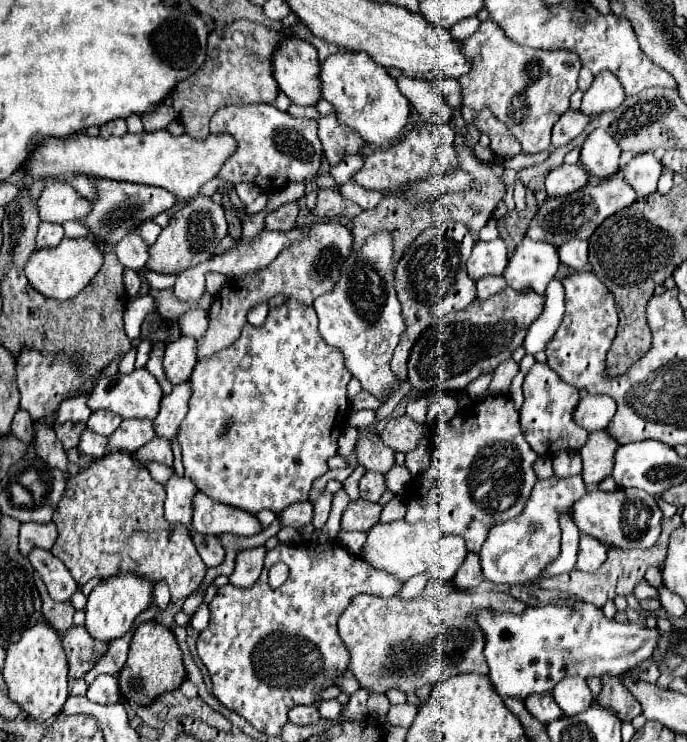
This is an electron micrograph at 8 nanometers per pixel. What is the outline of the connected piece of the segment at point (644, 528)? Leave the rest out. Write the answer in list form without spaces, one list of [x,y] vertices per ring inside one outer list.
[[[615,489],[611,493],[591,491],[573,507],[573,523],[581,533],[619,549],[649,549],[661,535],[661,509],[657,501],[641,489]]]

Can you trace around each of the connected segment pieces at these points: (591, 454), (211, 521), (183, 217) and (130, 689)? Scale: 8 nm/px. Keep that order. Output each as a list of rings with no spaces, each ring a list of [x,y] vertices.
[[[607,431],[589,433],[589,439],[581,449],[581,459],[585,455],[585,485],[589,489],[597,487],[613,473],[613,453],[617,447],[617,441],[613,441]]]
[[[203,493],[193,499],[193,529],[205,535],[231,533],[237,537],[253,537],[261,533],[261,523],[249,511],[217,503]]]
[[[199,195],[171,217],[169,225],[157,237],[157,243],[149,249],[147,267],[157,273],[177,275],[179,271],[209,261],[215,255],[215,249],[225,235],[227,235],[227,221],[225,221],[223,207],[215,203],[211,197]]]
[[[155,621],[141,623],[131,639],[127,663],[117,675],[121,699],[133,705],[149,705],[155,697],[177,689],[183,683],[183,679],[185,679],[185,669],[183,669],[181,649],[173,633]]]

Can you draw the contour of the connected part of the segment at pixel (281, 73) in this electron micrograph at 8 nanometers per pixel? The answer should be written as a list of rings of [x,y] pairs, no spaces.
[[[285,37],[271,57],[273,77],[279,89],[295,105],[315,105],[319,93],[319,59],[317,49],[299,39]]]

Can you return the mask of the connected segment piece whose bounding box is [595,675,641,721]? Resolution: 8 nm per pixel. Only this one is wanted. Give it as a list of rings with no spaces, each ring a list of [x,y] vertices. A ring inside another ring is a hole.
[[[601,677],[601,685],[603,689],[595,699],[597,705],[601,705],[603,709],[613,709],[613,713],[621,715],[621,721],[631,721],[641,713],[639,701],[635,701],[633,695],[629,695],[629,691],[621,685],[619,677]]]

